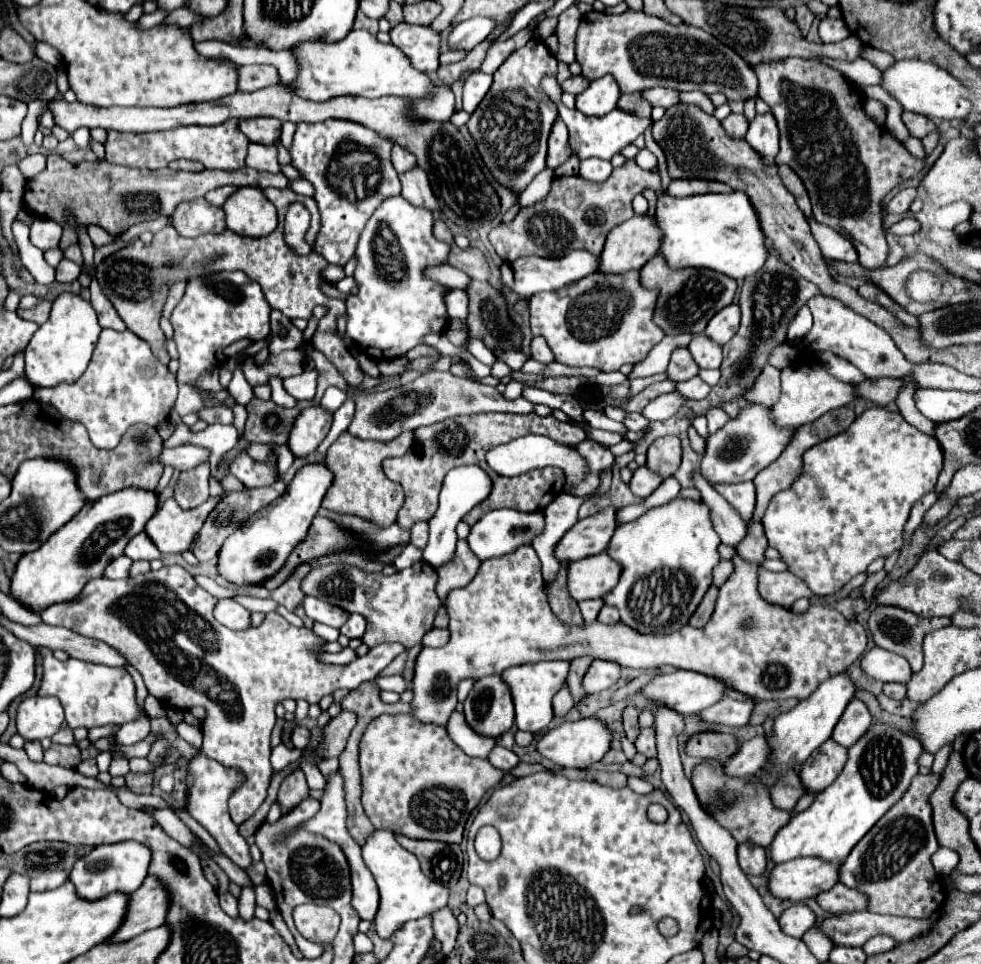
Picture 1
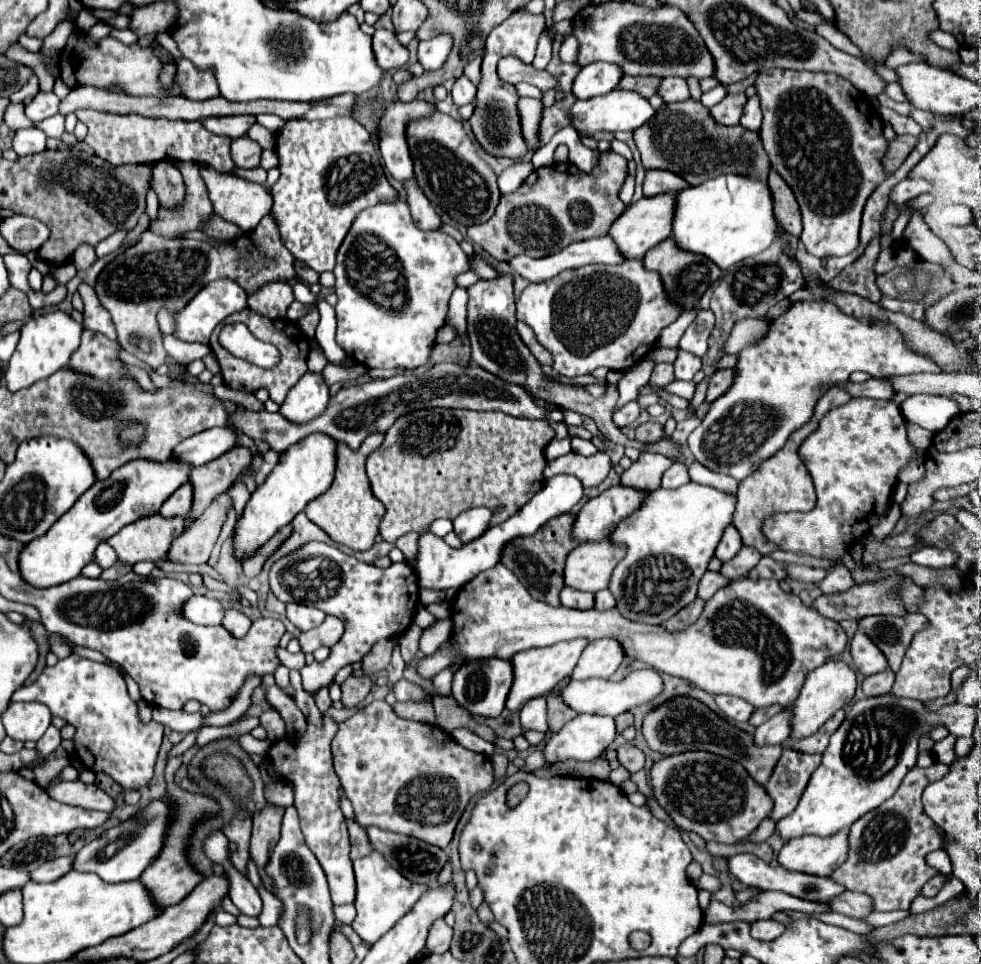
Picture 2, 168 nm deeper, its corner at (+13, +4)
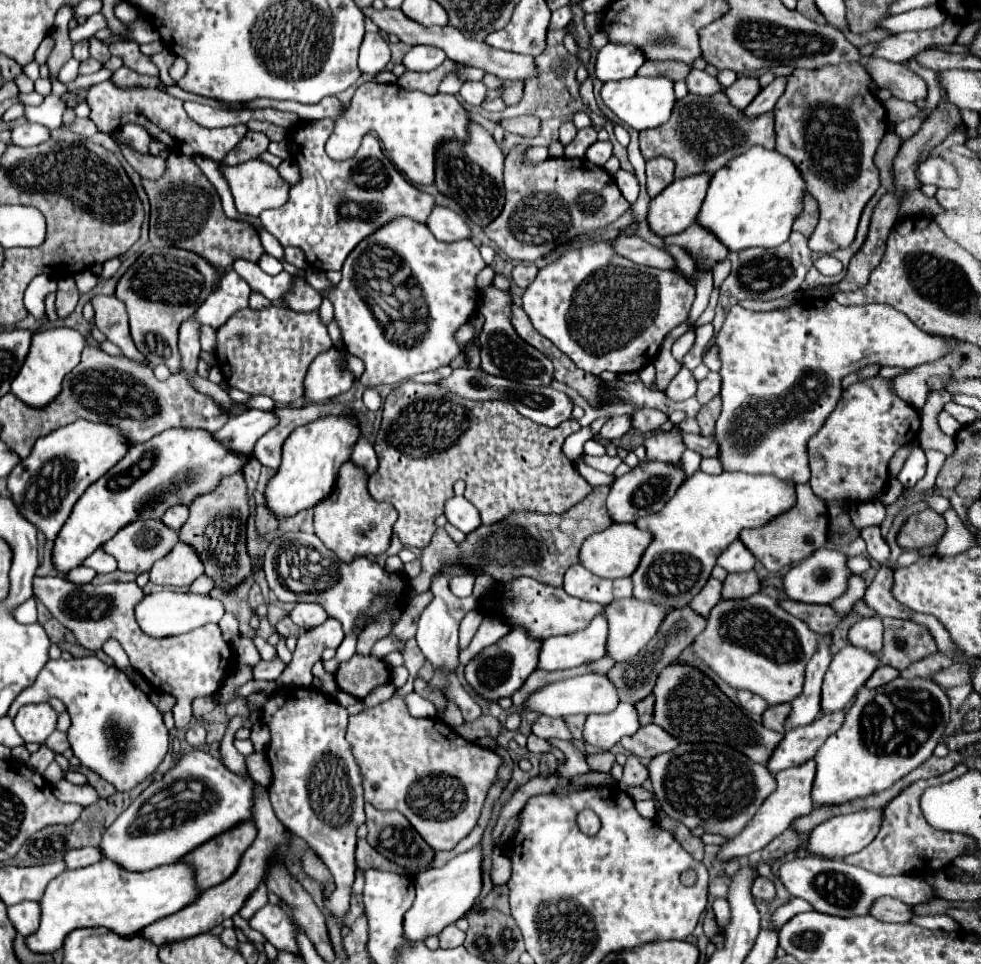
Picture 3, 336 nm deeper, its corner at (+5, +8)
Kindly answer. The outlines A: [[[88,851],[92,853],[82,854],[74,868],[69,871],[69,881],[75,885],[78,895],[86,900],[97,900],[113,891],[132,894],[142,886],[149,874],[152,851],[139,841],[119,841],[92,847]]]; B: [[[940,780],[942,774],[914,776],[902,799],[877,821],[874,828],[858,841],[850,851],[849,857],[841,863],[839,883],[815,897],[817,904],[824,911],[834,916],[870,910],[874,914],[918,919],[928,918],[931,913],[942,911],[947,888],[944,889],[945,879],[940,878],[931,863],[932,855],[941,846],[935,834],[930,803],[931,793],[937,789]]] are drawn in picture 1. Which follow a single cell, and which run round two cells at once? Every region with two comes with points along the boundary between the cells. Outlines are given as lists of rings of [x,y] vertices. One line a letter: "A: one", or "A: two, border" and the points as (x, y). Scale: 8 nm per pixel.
A: one
B: two, border (839, 882), (861, 891), (868, 898), (867, 909)

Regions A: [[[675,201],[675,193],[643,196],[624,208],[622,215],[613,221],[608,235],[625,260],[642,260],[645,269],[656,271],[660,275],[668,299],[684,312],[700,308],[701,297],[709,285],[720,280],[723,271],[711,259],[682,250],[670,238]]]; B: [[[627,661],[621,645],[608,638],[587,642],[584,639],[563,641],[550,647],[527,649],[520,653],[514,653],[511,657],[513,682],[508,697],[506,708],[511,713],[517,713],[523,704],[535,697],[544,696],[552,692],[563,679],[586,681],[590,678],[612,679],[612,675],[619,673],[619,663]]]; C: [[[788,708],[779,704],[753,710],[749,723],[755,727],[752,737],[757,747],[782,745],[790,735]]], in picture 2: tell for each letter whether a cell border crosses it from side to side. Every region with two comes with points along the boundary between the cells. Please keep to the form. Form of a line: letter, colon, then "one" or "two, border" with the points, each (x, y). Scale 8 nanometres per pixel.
A: two, border (669, 238), (667, 237), (655, 244), (642, 257), (642, 260)
B: two, border (588, 642), (582, 649), (570, 676)
C: two, border (784, 710), (780, 710), (769, 717), (756, 728)

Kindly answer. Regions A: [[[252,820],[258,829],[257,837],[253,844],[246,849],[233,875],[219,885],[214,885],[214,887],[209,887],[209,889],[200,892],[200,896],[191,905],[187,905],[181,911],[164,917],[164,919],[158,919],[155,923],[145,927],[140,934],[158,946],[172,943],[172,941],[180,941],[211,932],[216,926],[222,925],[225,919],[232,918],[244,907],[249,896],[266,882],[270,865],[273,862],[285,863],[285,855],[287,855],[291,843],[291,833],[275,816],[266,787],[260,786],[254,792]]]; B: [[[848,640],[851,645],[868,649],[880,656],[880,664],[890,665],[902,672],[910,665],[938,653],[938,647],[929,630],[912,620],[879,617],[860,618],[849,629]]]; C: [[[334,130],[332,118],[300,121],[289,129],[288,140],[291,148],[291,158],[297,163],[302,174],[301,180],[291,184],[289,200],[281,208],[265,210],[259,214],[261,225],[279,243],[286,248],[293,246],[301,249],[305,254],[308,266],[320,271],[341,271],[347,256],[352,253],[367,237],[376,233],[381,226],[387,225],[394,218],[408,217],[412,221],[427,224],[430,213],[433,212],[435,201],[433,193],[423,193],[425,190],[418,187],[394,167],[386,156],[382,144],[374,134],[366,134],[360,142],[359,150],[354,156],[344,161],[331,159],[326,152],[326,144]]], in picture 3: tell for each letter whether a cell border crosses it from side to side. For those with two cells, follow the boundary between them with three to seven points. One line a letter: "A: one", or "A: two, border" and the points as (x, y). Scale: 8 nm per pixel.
A: one
B: two, border (882, 619), (883, 631), (880, 655)
C: one

